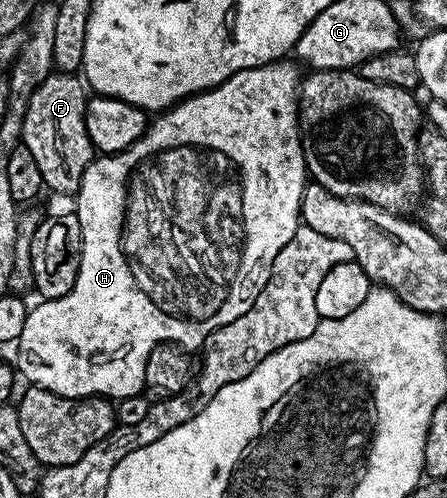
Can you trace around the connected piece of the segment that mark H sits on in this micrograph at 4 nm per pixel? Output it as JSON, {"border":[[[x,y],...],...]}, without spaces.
{"border":[[[291,61],[266,63],[260,67],[238,71],[221,85],[190,95],[175,106],[156,114],[148,122],[147,132],[133,145],[129,145],[129,149],[115,155],[100,154],[84,166],[82,175],[77,179],[79,196],[76,197],[73,207],[73,213],[79,218],[83,238],[77,277],[69,293],[59,299],[39,301],[36,307],[32,306],[28,310],[25,329],[21,329],[17,344],[17,371],[22,378],[24,375],[28,379],[28,384],[43,387],[46,391],[52,391],[66,399],[106,397],[108,400],[118,401],[133,397],[143,391],[145,361],[149,361],[149,353],[153,348],[160,345],[202,348],[209,333],[249,313],[261,289],[265,289],[269,281],[272,261],[285,245],[289,245],[293,233],[297,233],[301,225],[303,190],[309,182],[307,162],[303,156],[303,141],[299,133],[300,68],[294,62],[287,62]]]}

